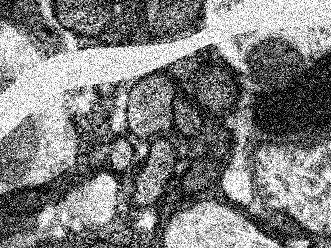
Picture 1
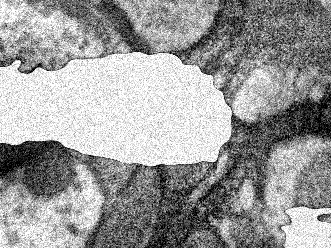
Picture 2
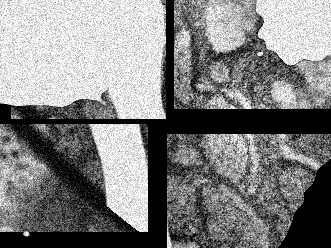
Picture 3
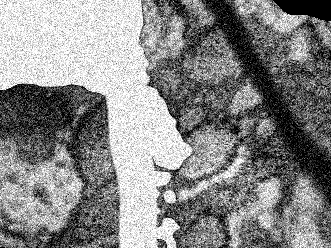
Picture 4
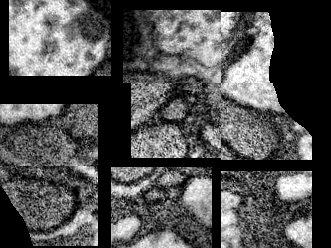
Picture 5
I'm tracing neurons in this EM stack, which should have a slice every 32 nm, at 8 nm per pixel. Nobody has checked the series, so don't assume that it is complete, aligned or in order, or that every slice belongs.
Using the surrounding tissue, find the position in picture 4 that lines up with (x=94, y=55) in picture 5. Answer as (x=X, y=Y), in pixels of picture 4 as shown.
(x=63, y=158)

